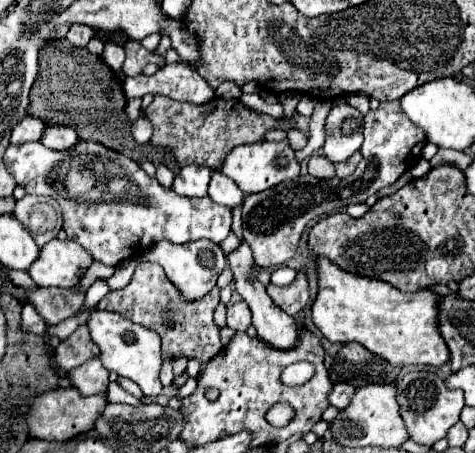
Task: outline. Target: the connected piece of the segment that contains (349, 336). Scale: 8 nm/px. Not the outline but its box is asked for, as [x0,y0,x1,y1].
[313,258,451,368]

